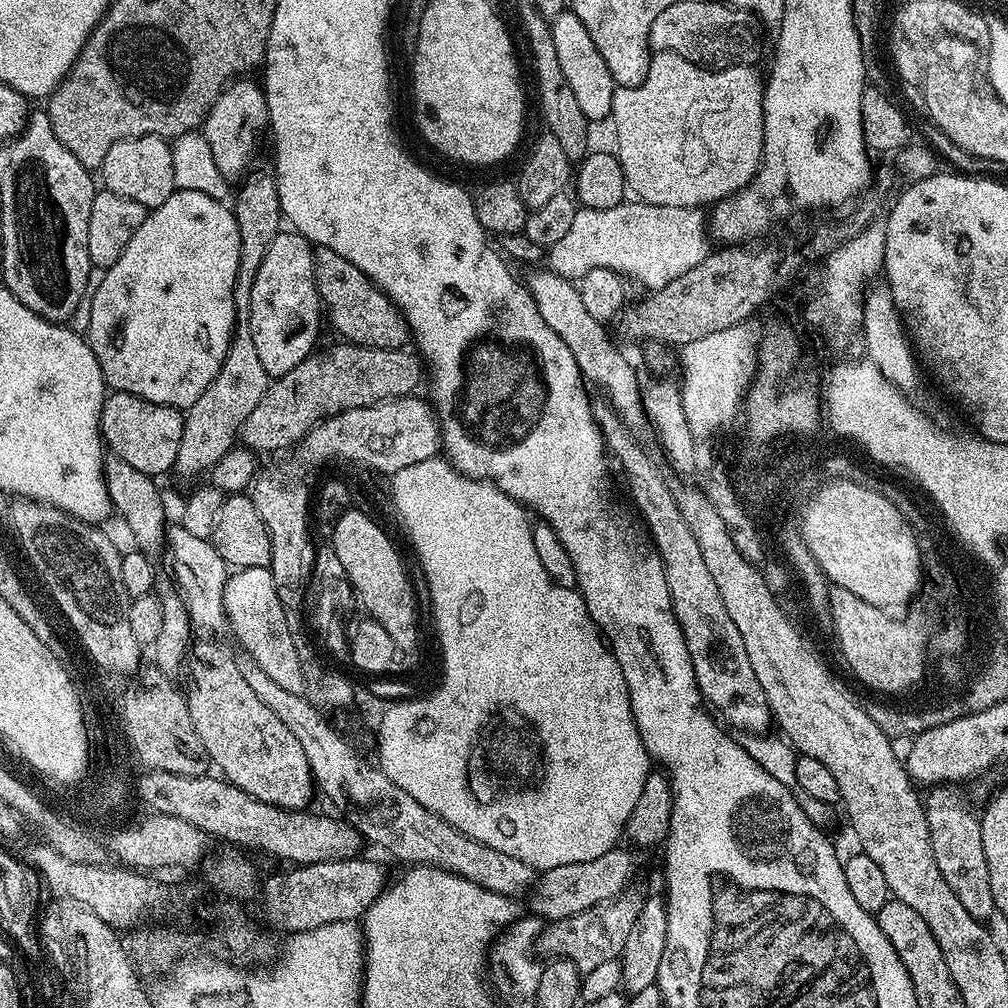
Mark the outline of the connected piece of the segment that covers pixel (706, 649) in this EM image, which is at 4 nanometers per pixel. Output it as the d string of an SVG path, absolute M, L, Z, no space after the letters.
M600 398L600 401L597 399L593 403L592 416L596 419L596 425L599 426L600 433L604 436L605 449L611 453L614 460L614 455L616 455L616 460L620 463L621 470L624 471L628 492L632 495L633 502L636 503L635 511L644 527L647 528L648 535L651 536L653 544L656 545L656 551L662 558L662 566L672 599L672 609L682 626L682 634L686 638L686 650L690 650L690 662L694 666L694 678L700 687L701 697L717 713L720 711L741 733L767 733L769 731L768 723L771 725L774 720L772 707L768 705L766 694L758 682L758 674L754 674L754 666L750 666L750 657L746 655L746 642L742 642L742 634L738 634L738 626L734 626L734 622L726 610L726 602L722 602L722 594L718 594L718 582L714 582L710 570L706 567L706 561L702 559L702 550L698 550L698 542L694 542L694 534L690 530L686 518L682 518L675 493L668 490L659 468L648 457L643 446L636 441L637 433L621 422L607 399Z

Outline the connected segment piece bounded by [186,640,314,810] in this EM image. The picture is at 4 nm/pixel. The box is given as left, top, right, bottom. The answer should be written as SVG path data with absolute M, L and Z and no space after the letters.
M204 640L191 645L186 656L187 668L190 718L209 761L220 767L219 775L264 803L289 810L307 809L314 781L302 742L250 690L246 678L238 671L237 657L232 657L222 645Z

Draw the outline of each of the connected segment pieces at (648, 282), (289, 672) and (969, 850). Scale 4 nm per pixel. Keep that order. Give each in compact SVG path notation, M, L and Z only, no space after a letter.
M625 202L610 210L577 207L570 231L553 248L547 249L546 260L548 256L547 267L551 271L573 282L580 281L591 268L610 268L625 277L634 276L640 283L645 284L645 289L655 290L665 288L686 270L694 270L694 266L698 266L700 260L708 257L709 251L710 228L701 209Z
M241 568L229 575L228 585L224 588L224 607L230 613L230 632L232 628L237 642L248 651L245 653L250 659L258 662L258 666L278 682L278 686L300 692L305 687L302 659L296 649L296 640L288 629L290 621L276 593L272 569Z
M936 786L929 796L923 797L922 803L926 822L931 826L930 838L934 850L934 862L938 862L938 870L942 870L942 878L946 878L946 886L954 890L958 902L966 906L966 910L974 919L988 922L996 912L994 894L990 894L990 870L986 870L986 850L982 850L982 830L980 817L970 805L964 801L961 789L956 786Z

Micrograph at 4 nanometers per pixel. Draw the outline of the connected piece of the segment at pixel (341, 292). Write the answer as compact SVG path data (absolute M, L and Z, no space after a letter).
M323 246L315 249L316 254L316 289L320 295L321 305L326 309L326 320L332 323L340 338L343 338L349 344L361 344L367 348L404 348L410 340L410 329L404 321L404 315L399 308L389 300L385 292L354 262L346 262L342 254Z

